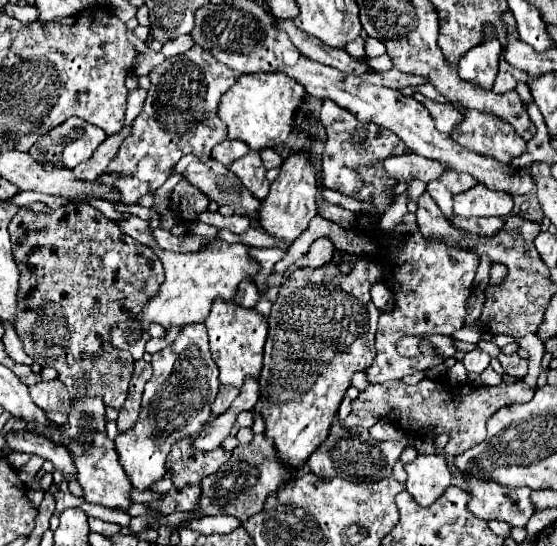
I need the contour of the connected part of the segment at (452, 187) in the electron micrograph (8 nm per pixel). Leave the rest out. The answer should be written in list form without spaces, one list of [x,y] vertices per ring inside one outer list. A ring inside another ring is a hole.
[[[448,169],[442,177],[440,177],[440,181],[446,185],[446,189],[448,191],[452,191],[454,195],[456,193],[462,193],[462,191],[466,191],[466,189],[472,189],[472,185],[476,185],[476,179],[472,179],[470,175],[464,175],[464,173],[456,173],[456,171],[452,171],[452,169]]]

